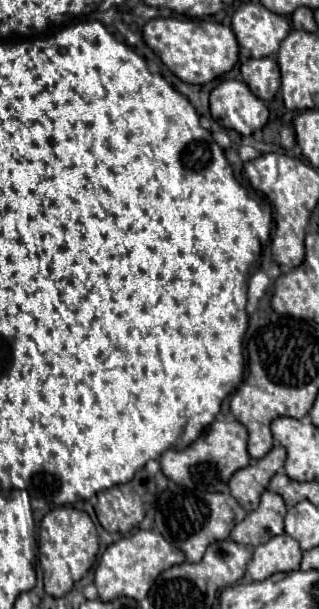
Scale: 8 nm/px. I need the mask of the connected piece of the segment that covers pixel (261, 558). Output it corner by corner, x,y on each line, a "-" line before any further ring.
282,534
270,538
266,544
254,548
254,558
248,564
248,574
252,580
264,580
274,572
294,572
300,568
302,548
300,544

